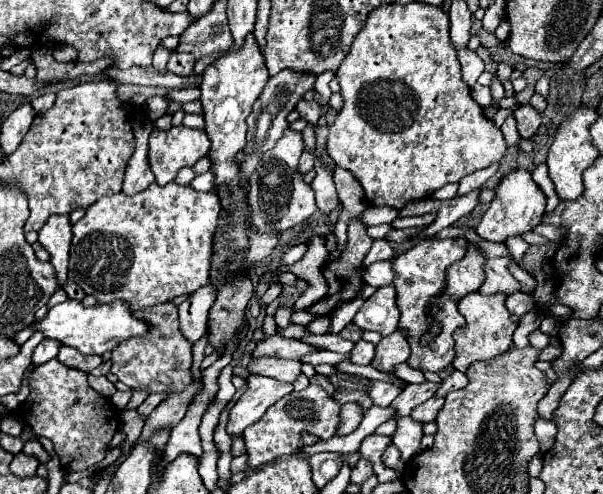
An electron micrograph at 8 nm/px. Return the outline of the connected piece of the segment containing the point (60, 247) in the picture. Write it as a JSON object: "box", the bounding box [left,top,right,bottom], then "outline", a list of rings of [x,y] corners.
{"box":[39,216,71,286],"outline":[[[51,216],[47,224],[39,230],[41,246],[51,254],[51,264],[55,268],[55,276],[59,286],[67,282],[67,266],[69,266],[69,246],[71,246],[71,220],[69,216]]]}

